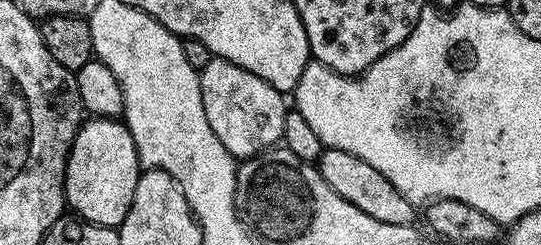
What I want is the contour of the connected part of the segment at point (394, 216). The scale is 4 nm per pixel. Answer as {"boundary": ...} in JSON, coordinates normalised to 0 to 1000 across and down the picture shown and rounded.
{"boundary":[[[601,600],[582,678],[597,739],[604,739],[604,755],[612,755],[612,771],[619,771],[634,820],[649,820],[656,853],[671,853],[678,886],[693,886],[693,902],[708,902],[708,918],[765,922],[763,890],[769,878],[773,890],[773,849],[752,804],[745,804],[745,788],[738,788],[738,771],[730,771],[730,755],[723,755],[723,739],[715,739],[701,690],[678,673],[671,641],[656,641],[656,624],[634,624],[634,608]]]}

